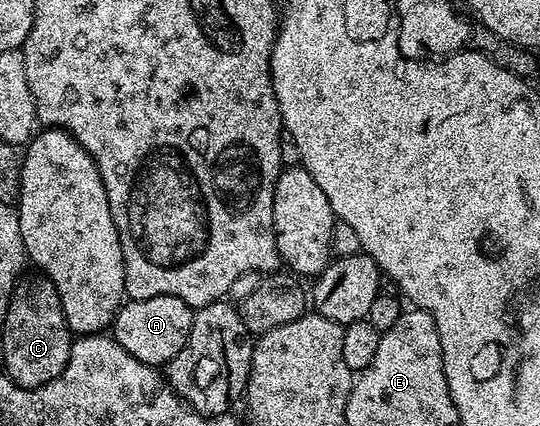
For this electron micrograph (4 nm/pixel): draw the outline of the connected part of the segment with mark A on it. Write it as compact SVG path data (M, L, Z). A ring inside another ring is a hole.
M161 295L151 299L130 299L123 302L112 324L112 337L141 363L165 365L188 341L194 311L180 297Z

